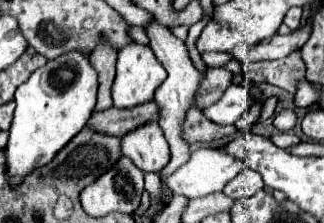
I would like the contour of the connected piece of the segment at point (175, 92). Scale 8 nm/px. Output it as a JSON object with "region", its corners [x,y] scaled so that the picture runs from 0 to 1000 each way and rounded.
{"region":[[[463,90],[444,135],[457,152],[457,179],[463,179],[463,206],[469,206],[481,260],[500,278],[500,296],[519,323],[519,350],[488,386],[488,404],[475,422],[475,457],[494,475],[494,565],[506,583],[506,610],[512,610],[512,628],[525,646],[525,682],[531,682],[531,709],[525,709],[519,744],[506,744],[506,771],[494,771],[494,780],[531,780],[531,762],[549,762],[593,691],[586,682],[586,646],[568,637],[562,556],[568,556],[574,502],[593,484],[599,422],[605,422],[617,368],[630,359],[636,323],[617,323],[605,305],[605,287],[586,260],[586,233],[574,215],[574,197],[562,179],[549,179],[519,117],[506,117],[506,108],[481,99],[481,90]]]}

